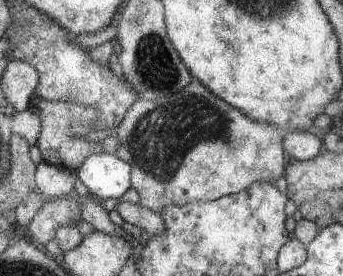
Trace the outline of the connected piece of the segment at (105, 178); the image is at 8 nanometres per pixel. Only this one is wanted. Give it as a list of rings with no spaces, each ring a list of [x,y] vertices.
[[[103,152],[90,155],[75,173],[76,177],[87,187],[89,195],[103,202],[107,198],[119,199],[120,196],[127,192],[127,189],[131,187],[130,170],[130,164],[127,164],[126,161],[115,155]]]

